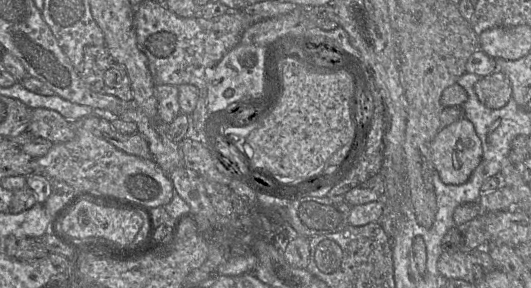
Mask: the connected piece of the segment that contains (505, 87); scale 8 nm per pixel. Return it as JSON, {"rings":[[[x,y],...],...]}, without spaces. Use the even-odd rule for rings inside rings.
{"rings":[[[497,70],[481,77],[475,83],[474,91],[480,103],[489,109],[504,107],[512,97],[512,87],[508,77]]]}

